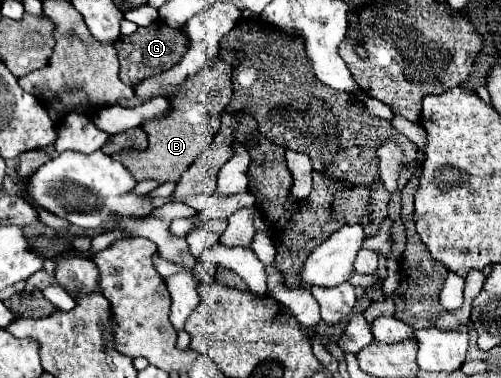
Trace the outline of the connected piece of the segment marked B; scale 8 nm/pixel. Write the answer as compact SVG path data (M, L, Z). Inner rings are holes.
M217 57L213 63L209 63L199 75L193 75L179 93L175 95L163 95L171 99L171 115L163 115L163 119L151 119L143 123L143 131L147 133L149 147L143 151L137 149L125 149L115 153L113 157L121 161L137 181L143 179L157 179L161 183L165 181L179 181L183 171L189 169L189 165L209 149L217 129L219 129L219 117L227 109L231 101L231 63Z

